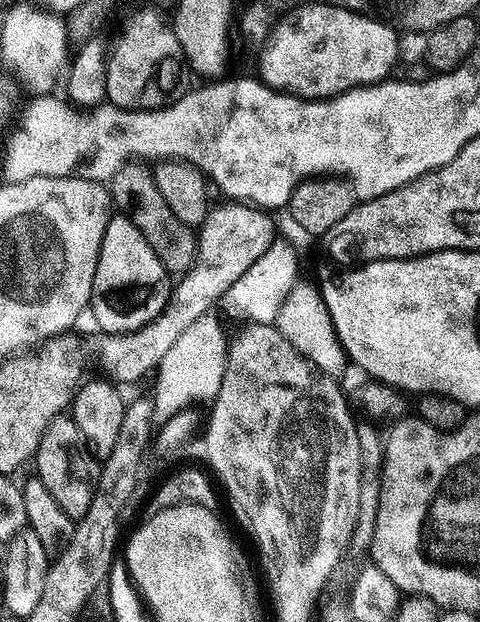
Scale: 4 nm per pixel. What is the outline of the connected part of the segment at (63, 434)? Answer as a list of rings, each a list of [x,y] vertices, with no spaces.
[[[67,414],[54,417],[50,425],[46,425],[46,433],[42,433],[42,441],[34,456],[36,463],[35,478],[50,489],[54,501],[58,501],[62,513],[73,521],[83,517],[86,509],[90,509],[90,501],[94,497],[96,478],[100,476],[100,463],[88,450],[78,425]]]

